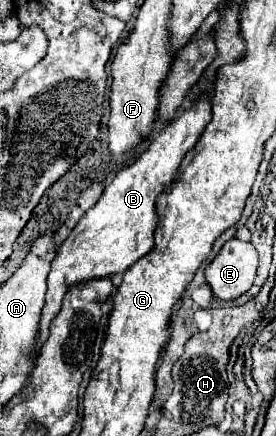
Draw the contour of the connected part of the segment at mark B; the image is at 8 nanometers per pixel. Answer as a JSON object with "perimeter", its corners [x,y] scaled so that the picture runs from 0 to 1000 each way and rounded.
{"perimeter":[[[725,216],[630,280],[616,280],[543,330],[536,339],[507,353],[507,362],[493,372],[478,372],[471,381],[442,385],[420,394],[413,413],[384,427],[377,445],[362,450],[362,459],[348,463],[341,477],[326,477],[290,509],[275,514],[275,523],[254,532],[254,541],[225,555],[225,569],[210,573],[196,601],[188,601],[188,619],[174,628],[174,670],[167,670],[167,702],[152,711],[152,734],[145,734],[145,766],[138,766],[138,798],[159,789],[159,780],[174,775],[174,748],[188,739],[188,729],[217,716],[225,702],[225,679],[246,665],[246,656],[326,642],[326,638],[384,638],[384,633],[413,633],[428,624],[464,619],[493,596],[507,596],[522,583],[536,583],[558,564],[558,532],[572,518],[572,486],[565,486],[565,454],[580,440],[594,440],[623,417],[630,404],[645,394],[645,381],[667,367],[667,353],[681,353],[710,326],[725,321],[739,294],[754,289],[768,271],[768,220]]]}

